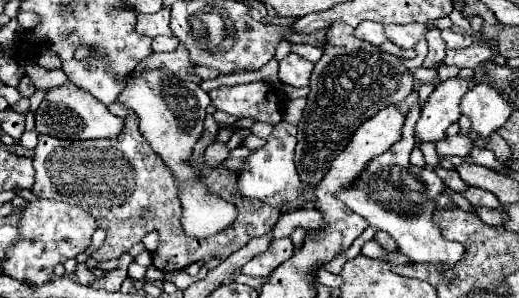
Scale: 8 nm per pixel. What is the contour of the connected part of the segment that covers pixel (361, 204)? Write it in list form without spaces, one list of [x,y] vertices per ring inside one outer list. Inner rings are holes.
[[[411,106],[407,116],[409,118],[403,124],[403,136],[401,136],[401,140],[397,144],[393,144],[385,154],[381,154],[375,160],[371,160],[369,166],[367,166],[367,170],[357,180],[357,184],[351,186],[351,188],[347,188],[347,190],[341,190],[337,196],[353,212],[357,212],[359,216],[363,216],[369,222],[369,226],[375,226],[375,228],[391,234],[397,240],[397,244],[399,244],[399,252],[405,254],[409,260],[413,260],[413,262],[425,262],[425,264],[431,264],[431,262],[441,264],[445,268],[445,276],[449,280],[453,280],[455,274],[451,272],[451,266],[461,260],[465,248],[461,244],[457,244],[457,242],[447,242],[441,236],[439,228],[433,224],[435,198],[441,194],[441,190],[445,188],[445,184],[441,182],[441,178],[435,172],[431,172],[427,168],[413,166],[409,162],[409,154],[411,154],[411,150],[415,146],[413,126],[415,126],[415,122],[421,116],[421,106]],[[391,172],[399,172],[399,174],[401,172],[411,172],[411,180],[393,180],[393,192],[379,192],[379,190],[375,190],[373,184],[379,186],[383,180],[391,180],[391,178],[387,178],[387,174],[391,174]]]

